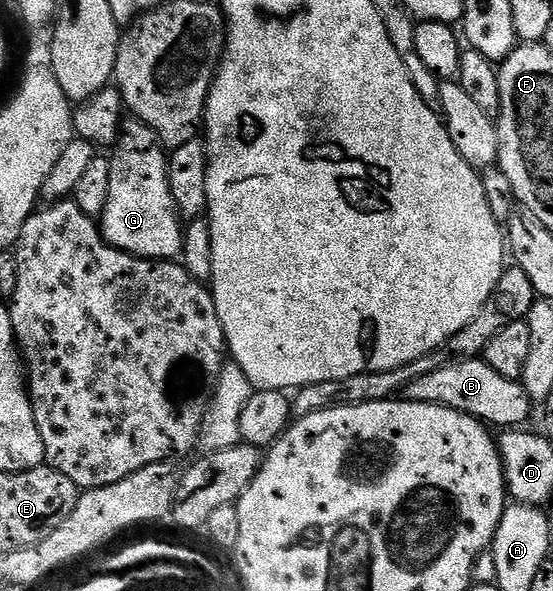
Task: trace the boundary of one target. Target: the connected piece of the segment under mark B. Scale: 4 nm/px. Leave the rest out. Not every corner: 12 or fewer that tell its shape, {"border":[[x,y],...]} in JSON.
{"border":[[481,358],[411,380],[410,402],[455,408],[493,428],[535,410],[520,381]]}

